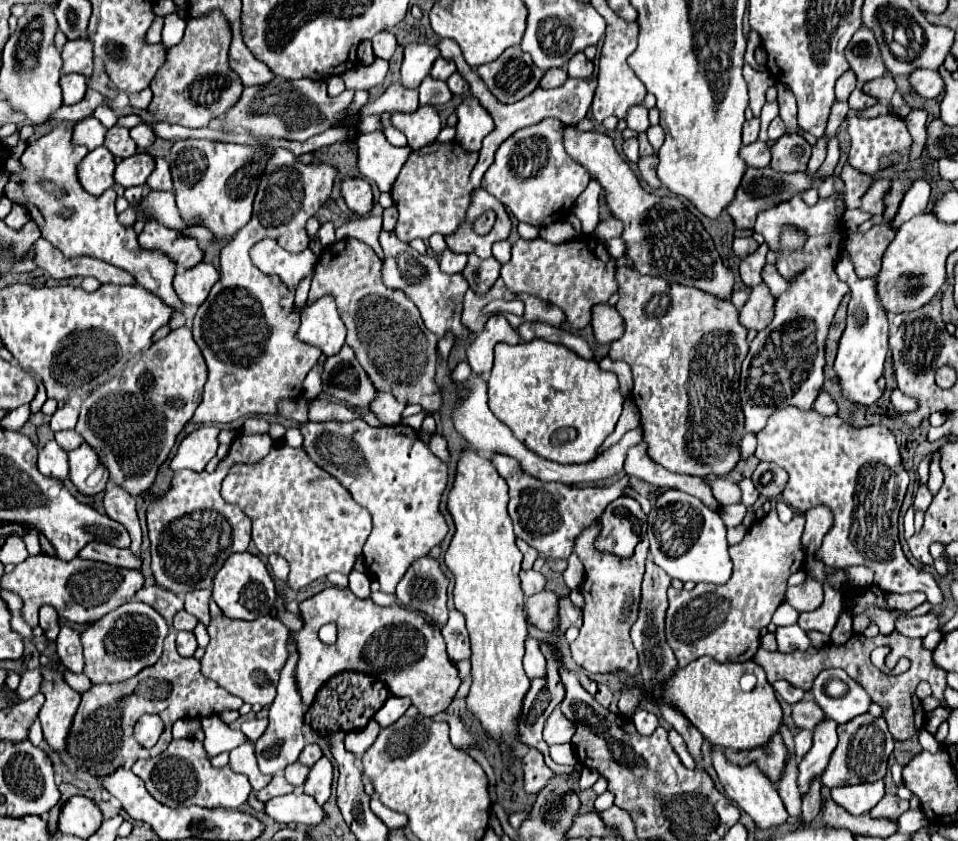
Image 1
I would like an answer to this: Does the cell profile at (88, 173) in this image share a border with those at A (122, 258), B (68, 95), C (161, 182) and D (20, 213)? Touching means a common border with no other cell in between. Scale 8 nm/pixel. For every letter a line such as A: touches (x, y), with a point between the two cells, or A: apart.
A: touches (81, 184)
B: apart
C: apart
D: apart

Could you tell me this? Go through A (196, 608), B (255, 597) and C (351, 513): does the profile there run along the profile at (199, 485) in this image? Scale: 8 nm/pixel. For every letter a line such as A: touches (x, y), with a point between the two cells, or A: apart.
A: touches (196, 589)
B: touches (223, 564)
C: touches (235, 503)

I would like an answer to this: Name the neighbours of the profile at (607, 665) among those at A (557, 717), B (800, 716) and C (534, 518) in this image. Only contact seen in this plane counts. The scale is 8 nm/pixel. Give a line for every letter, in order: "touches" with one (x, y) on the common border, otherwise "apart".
A: apart
B: apart
C: touches (581, 531)

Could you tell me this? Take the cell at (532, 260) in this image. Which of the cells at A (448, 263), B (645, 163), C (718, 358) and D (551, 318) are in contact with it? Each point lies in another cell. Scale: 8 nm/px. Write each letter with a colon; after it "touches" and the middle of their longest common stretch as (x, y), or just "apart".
A: apart
B: apart
C: touches (617, 279)
D: touches (547, 302)

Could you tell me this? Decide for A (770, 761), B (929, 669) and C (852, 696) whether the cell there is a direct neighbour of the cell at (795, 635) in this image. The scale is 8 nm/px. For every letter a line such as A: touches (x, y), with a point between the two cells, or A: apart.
A: apart
B: touches (794, 651)
C: apart

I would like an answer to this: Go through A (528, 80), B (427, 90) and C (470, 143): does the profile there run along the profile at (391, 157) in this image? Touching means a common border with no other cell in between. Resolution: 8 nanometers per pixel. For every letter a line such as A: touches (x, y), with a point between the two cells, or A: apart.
A: apart
B: apart
C: apart

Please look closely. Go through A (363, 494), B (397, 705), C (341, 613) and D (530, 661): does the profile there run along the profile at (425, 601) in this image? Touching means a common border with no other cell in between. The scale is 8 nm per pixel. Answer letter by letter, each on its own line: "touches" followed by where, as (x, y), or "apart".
A: touches (406, 570)
B: apart
C: touches (421, 612)
D: apart

